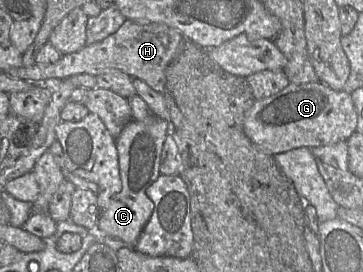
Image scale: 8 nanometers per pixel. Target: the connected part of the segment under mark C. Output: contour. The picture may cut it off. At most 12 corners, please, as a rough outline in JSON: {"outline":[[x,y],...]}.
{"outline":[[133,119],[116,139],[122,189],[98,188],[104,237],[134,247],[154,210],[171,125]]}

